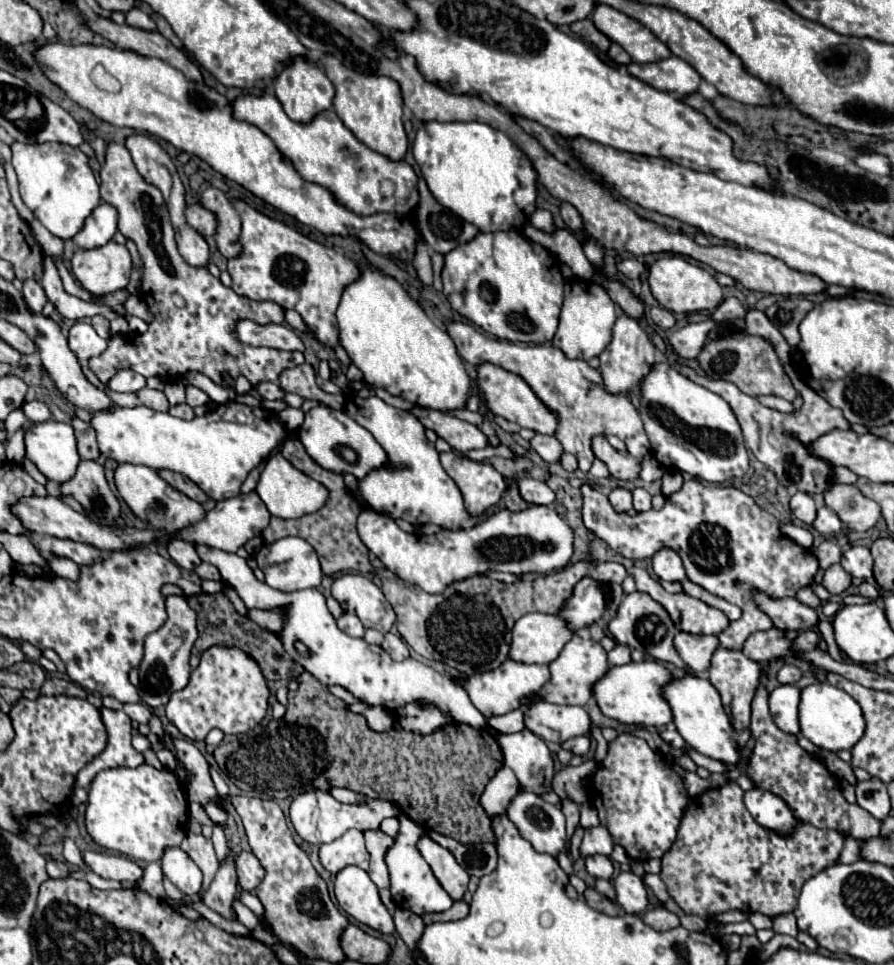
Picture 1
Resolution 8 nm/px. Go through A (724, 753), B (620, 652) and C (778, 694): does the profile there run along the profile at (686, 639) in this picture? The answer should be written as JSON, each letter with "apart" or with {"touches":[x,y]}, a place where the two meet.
{"A":{"touches":[697,674]},"B":"apart","C":"apart"}

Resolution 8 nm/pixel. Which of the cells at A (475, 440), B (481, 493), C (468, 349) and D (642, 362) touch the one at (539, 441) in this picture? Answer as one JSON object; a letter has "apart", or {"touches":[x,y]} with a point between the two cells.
{"A":"apart","B":"apart","C":{"touches":[560,443]},"D":"apart"}

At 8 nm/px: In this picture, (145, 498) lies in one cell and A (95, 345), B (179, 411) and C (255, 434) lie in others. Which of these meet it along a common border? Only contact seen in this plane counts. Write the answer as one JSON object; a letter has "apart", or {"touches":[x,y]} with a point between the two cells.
{"A":"apart","B":"apart","C":{"touches":[140,464]}}

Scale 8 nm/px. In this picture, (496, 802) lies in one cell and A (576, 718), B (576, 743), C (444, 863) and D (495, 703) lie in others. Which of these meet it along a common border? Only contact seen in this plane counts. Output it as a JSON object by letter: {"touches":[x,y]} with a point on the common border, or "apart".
{"A":"apart","B":"apart","C":"apart","D":"apart"}

